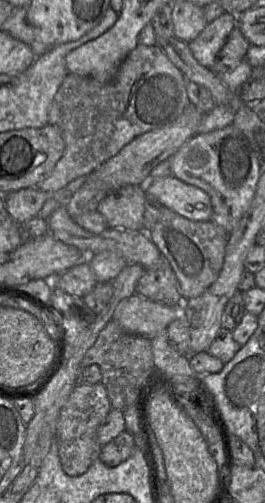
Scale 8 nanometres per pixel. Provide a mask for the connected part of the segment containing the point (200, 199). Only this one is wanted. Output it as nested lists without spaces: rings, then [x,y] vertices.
[[[174,175],[150,179],[145,192],[153,195],[162,206],[193,221],[210,221],[213,208],[209,195]]]

